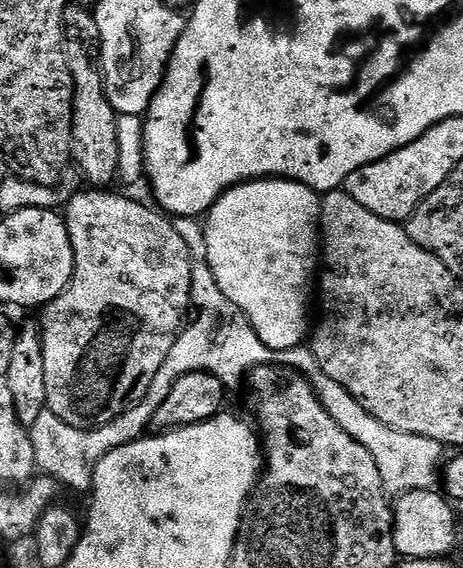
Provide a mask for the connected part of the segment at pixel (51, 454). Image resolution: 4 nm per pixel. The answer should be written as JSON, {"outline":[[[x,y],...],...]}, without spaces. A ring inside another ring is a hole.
{"outline":[[[179,218],[175,223],[176,231],[182,237],[182,240],[186,241],[186,246],[191,250],[193,267],[191,272],[191,307],[195,311],[197,309],[199,315],[196,318],[194,316],[177,334],[174,347],[170,348],[170,353],[166,356],[166,361],[158,370],[157,375],[154,376],[153,383],[147,389],[146,396],[124,412],[122,416],[112,420],[110,424],[99,426],[97,429],[78,429],[66,424],[60,417],[54,416],[52,410],[44,409],[28,430],[31,436],[31,444],[34,445],[37,467],[47,477],[55,479],[59,485],[63,487],[66,485],[78,492],[87,493],[92,489],[93,474],[103,456],[108,455],[114,448],[136,442],[137,439],[145,435],[145,432],[151,427],[154,413],[158,412],[158,408],[166,402],[167,397],[170,396],[171,389],[174,388],[174,384],[182,375],[198,370],[204,370],[209,374],[217,374],[221,369],[220,366],[228,366],[226,384],[229,389],[232,389],[238,387],[239,384],[241,386],[248,374],[258,367],[276,363],[282,368],[291,369],[295,373],[305,375],[307,381],[314,388],[315,394],[318,395],[322,408],[326,408],[326,412],[330,412],[330,416],[334,416],[335,422],[338,423],[338,428],[342,428],[342,432],[349,434],[354,441],[362,444],[362,448],[366,448],[366,452],[370,452],[370,456],[374,456],[374,464],[378,464],[378,476],[382,476],[382,484],[389,495],[399,496],[415,490],[433,489],[437,485],[438,475],[441,473],[442,463],[446,458],[445,447],[426,436],[414,436],[410,432],[398,432],[394,428],[382,424],[373,414],[366,412],[366,408],[362,408],[359,400],[354,396],[350,396],[350,392],[346,392],[346,388],[342,388],[342,384],[338,384],[338,380],[330,380],[330,376],[319,366],[312,364],[309,365],[310,368],[307,370],[303,360],[300,358],[311,359],[311,347],[301,344],[292,349],[275,351],[262,344],[261,338],[254,331],[253,325],[247,320],[245,313],[236,304],[231,304],[230,300],[226,299],[226,296],[222,294],[221,288],[214,280],[213,270],[208,266],[208,249],[206,248],[203,225],[193,218]]]}

